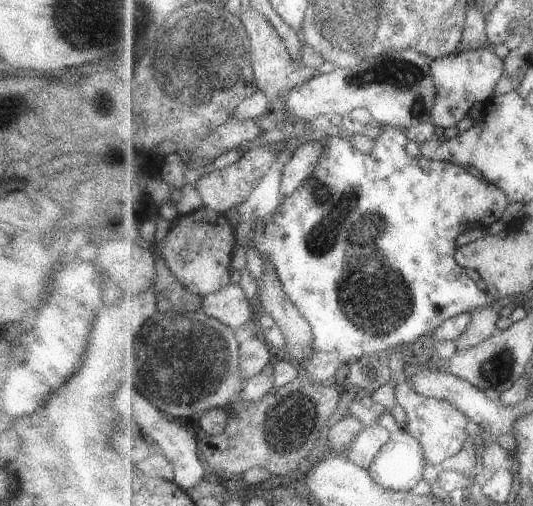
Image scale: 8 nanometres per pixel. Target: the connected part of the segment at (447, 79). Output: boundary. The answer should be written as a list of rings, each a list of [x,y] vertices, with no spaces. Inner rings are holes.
[[[490,47],[467,50],[463,54],[451,54],[437,57],[432,62],[432,74],[438,85],[438,95],[433,107],[432,121],[442,128],[451,128],[465,120],[474,110],[495,95],[495,90],[506,72],[506,64]]]

